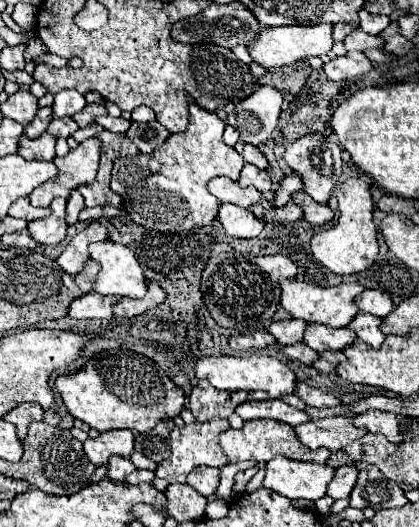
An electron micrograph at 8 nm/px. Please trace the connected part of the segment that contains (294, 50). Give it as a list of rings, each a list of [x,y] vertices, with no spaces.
[[[318,24],[318,26],[280,26],[280,28],[262,28],[260,36],[248,44],[250,56],[264,68],[282,68],[294,62],[308,60],[312,56],[326,58],[334,46],[332,38],[332,24]]]

